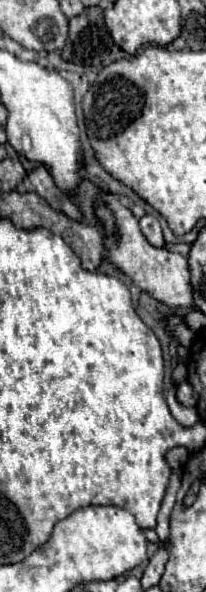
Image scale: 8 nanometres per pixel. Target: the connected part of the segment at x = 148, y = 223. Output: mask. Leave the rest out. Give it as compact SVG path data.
M143 216L141 220L139 220L139 224L141 224L141 230L143 230L143 234L145 234L145 238L149 240L149 244L153 244L153 246L157 246L157 248L163 248L165 246L165 242L163 242L163 232L161 232L161 226L159 226L159 222L157 222L157 218L153 218L153 216Z

